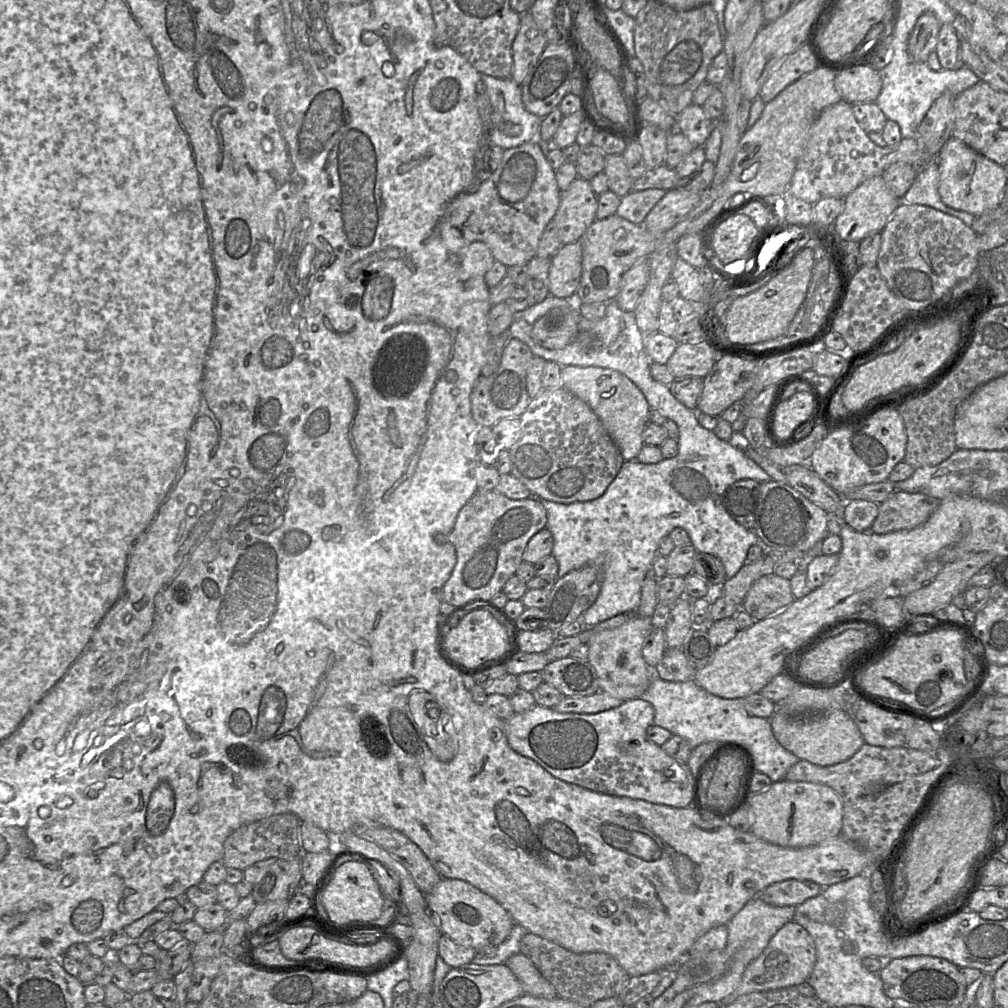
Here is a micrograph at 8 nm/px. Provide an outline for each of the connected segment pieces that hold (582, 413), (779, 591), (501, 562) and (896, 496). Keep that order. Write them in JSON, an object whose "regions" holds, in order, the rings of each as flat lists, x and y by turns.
{"regions":[[[565,388,543,389,520,416,520,436,509,451,509,473,532,493,557,502,601,496,624,459,593,410]],[[764,575,748,590,741,605,754,620,762,620,787,608,794,601,790,581,775,575]],[[477,488,459,510,449,541,454,545,456,564,442,588,442,597,451,605,466,600,494,596,523,561,529,539,546,527,543,505,531,497,510,499,496,489]],[[894,492,879,504,878,515,870,531,887,534,916,528,930,518,939,504,938,499,923,493]]]}

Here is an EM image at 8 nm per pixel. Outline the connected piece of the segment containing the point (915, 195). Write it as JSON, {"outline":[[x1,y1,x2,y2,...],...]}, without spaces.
{"outline":[[935,157,929,160,929,164,917,173,914,182,904,196,900,198,900,201,903,203,930,206,941,212,959,218,966,225,971,227,976,217,975,215,966,211,951,208,941,200,938,192,939,178,939,167,937,157]]}

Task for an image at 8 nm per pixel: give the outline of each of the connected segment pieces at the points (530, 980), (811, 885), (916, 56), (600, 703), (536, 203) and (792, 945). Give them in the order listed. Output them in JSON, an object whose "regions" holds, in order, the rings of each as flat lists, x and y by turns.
{"regions":[[[520,952,512,955,505,964,517,977,525,994,546,999,558,997,557,991,553,985,523,953]],[[788,879,774,883,757,897,772,906,798,906,821,893,823,888,812,881]],[[931,12,924,13,917,21,909,39,908,52,911,59,915,62,926,62,929,54,935,50,938,42,938,34,942,24]],[[603,691,584,696,565,696,553,708,561,713,593,714,619,706,623,701]],[[530,141,505,149,497,169,481,182,476,193,459,195,449,203,440,224,440,236,448,248,469,248,472,243,482,241,490,248,495,261,506,267,527,265,536,256,541,236,555,216,561,200,555,170,546,159,545,144,551,143]],[[795,921,786,923,771,938,764,951,745,968,739,986,722,1000,721,1006,755,991,792,988,807,981,816,963,816,948,807,930]]]}

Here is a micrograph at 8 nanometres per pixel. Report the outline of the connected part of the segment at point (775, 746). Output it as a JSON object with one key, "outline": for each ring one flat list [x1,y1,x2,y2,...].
{"outline":[[653,677,648,689,640,698,653,706,654,725,686,739,692,748,706,742,725,740,744,744,753,755,756,772,767,775,772,782,783,780,789,768,800,760,776,740,770,719,756,717,747,712,744,699,715,696,694,681,669,682,659,677]]}

